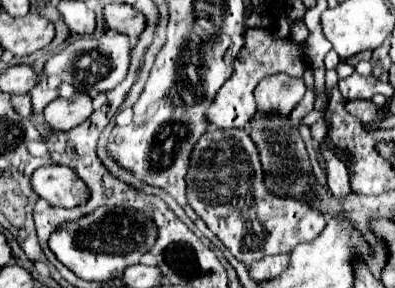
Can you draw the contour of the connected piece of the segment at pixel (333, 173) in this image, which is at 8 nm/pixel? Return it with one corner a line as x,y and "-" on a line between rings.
325,144
321,146
321,152
323,152
325,162
327,162
327,186
333,194
333,198
343,200
343,198
355,196
355,190
349,184
347,166
341,164
341,160
337,160
337,156
333,156
333,152
327,152

